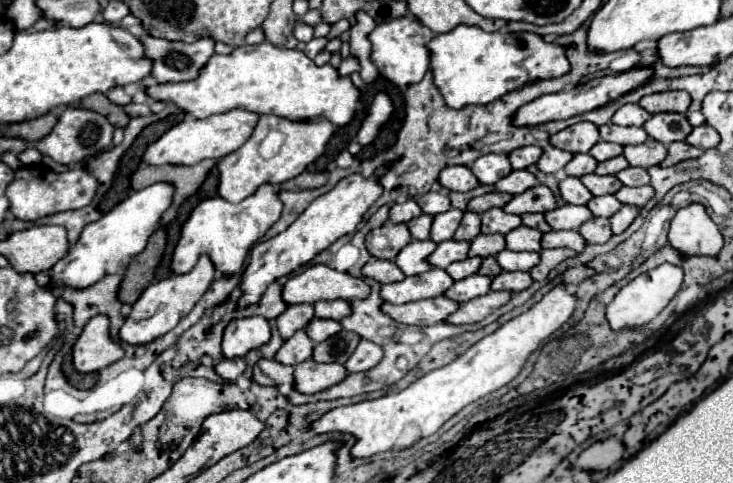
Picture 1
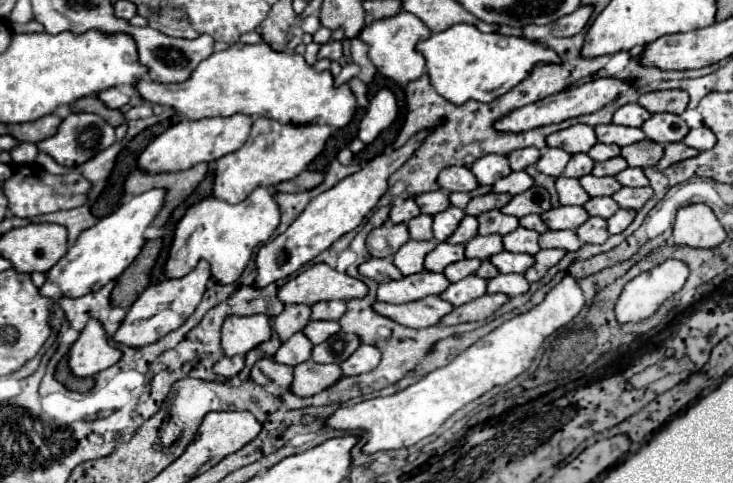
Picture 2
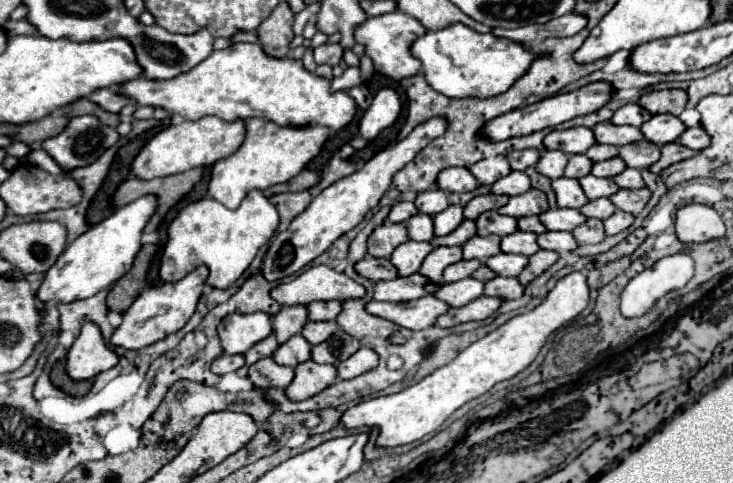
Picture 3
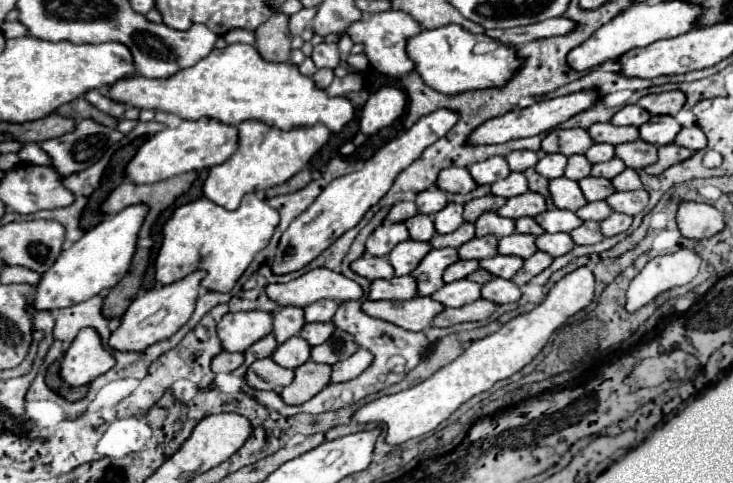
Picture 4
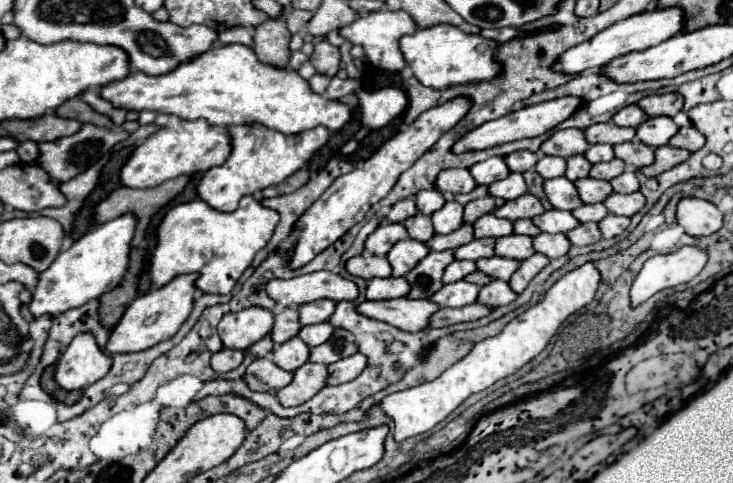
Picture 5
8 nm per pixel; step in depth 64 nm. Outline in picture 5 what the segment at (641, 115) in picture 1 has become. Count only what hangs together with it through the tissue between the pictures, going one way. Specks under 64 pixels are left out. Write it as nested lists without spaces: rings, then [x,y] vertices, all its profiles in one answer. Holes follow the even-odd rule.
[[[636,104],[624,106],[612,116],[612,122],[616,126],[632,126],[632,128],[638,128],[646,120],[648,120],[648,114],[644,110],[640,110]]]

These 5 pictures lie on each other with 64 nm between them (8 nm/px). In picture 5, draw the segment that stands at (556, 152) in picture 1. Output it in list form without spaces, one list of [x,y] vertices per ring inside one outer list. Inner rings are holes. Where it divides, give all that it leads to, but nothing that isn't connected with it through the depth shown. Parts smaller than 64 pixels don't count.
[[[542,156],[534,168],[544,180],[548,178],[560,178],[566,172],[566,160],[558,156]]]

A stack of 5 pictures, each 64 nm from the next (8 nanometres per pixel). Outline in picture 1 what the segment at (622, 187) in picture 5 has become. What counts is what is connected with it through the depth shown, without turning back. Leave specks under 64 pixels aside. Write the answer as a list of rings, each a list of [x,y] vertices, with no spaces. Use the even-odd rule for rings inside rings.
[[[626,168],[622,172],[616,174],[618,180],[624,186],[642,186],[642,184],[650,184],[650,176],[646,168]]]

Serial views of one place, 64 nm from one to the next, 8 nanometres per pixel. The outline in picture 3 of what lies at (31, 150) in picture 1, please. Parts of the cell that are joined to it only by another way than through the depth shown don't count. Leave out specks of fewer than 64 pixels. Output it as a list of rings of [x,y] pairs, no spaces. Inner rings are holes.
[[[12,142],[8,148],[4,148],[6,150],[6,154],[10,154],[10,156],[16,156],[18,160],[26,160],[26,154],[30,152],[30,146],[28,144],[24,144],[24,142]]]

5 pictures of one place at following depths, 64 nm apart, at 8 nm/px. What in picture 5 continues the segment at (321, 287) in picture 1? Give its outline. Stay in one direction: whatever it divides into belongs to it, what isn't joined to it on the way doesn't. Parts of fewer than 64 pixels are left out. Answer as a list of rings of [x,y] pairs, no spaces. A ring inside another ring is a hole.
[[[312,272],[306,276],[296,276],[290,280],[270,280],[266,284],[268,296],[286,308],[298,308],[302,304],[314,302],[314,300],[356,300],[358,298],[358,288],[352,280],[342,278],[340,274],[334,272]]]

